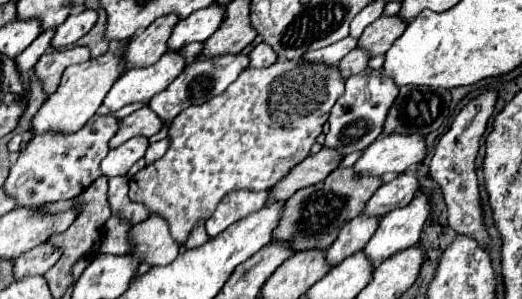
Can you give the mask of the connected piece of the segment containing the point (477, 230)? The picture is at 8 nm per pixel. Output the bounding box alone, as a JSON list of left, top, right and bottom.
[430,89,498,245]

